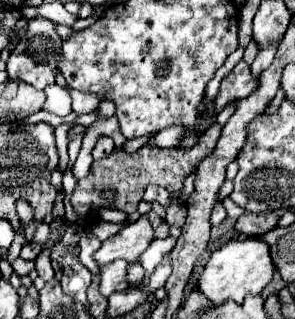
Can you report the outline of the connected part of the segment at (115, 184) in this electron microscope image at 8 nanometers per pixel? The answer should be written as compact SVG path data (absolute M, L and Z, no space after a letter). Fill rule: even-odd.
M212 124L198 140L198 144L194 148L188 148L188 150L180 150L180 148L154 148L154 146L142 146L140 150L136 150L134 154L128 154L124 152L122 148L116 148L108 158L104 160L96 160L92 162L92 168L88 172L88 182L84 182L84 190L78 190L78 196L74 202L72 198L72 204L74 204L74 210L78 210L82 216L90 218L88 214L88 204L108 204L110 208L118 208L118 210L124 210L128 214L132 214L138 206L138 202L142 200L142 194L146 190L148 184L158 184L158 186L164 186L168 192L180 192L182 184L184 184L184 178L192 172L192 168L196 168L196 164L206 158L218 138L220 138L220 132L222 128L218 124ZM110 190L114 192L116 196L114 198L106 198L104 192ZM84 198L84 202L82 202ZM82 202L82 204L80 204Z

